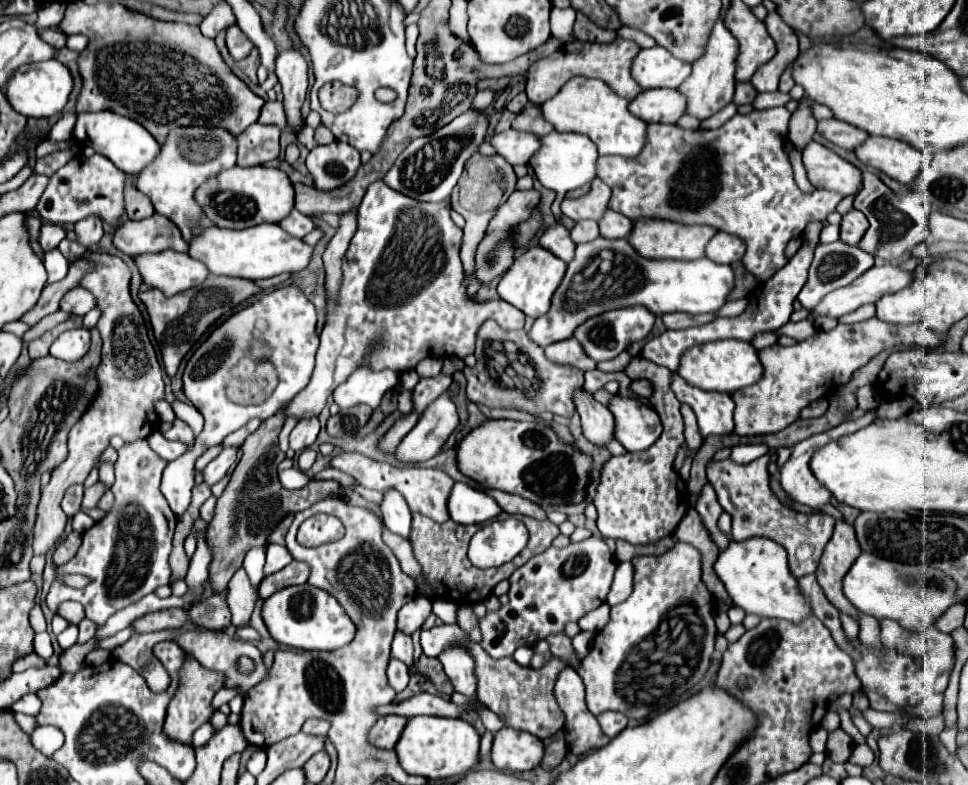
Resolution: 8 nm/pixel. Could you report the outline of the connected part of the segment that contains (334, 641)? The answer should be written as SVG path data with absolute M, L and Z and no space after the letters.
M308 583L286 587L270 595L262 605L262 619L274 641L294 649L332 651L350 643L356 635L356 627L340 607L340 603L326 591Z

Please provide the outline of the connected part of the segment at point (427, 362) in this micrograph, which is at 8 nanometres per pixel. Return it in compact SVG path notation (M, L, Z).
M424 359L422 363L416 365L416 373L420 377L434 377L442 369L442 359Z

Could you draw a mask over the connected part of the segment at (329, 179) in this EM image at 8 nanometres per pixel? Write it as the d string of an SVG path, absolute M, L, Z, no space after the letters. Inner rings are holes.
M332 141L330 145L316 145L306 159L306 167L314 185L322 191L330 191L348 183L356 175L360 167L360 153L348 143L338 141Z

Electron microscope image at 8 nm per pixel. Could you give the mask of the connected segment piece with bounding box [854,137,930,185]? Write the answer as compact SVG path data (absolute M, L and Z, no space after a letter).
M868 137L866 143L862 143L862 147L854 149L854 153L862 163L906 185L914 183L918 171L930 159L916 147L888 137Z

